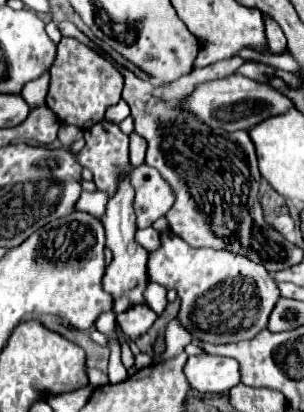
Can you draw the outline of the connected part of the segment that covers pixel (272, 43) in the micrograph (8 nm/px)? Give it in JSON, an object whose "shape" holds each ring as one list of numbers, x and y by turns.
{"shape":[[266,21,266,29,268,29,268,49,272,49,272,53,276,55,282,55,282,51,286,49,286,37,284,33,280,31,280,27,274,23,274,21]]}

